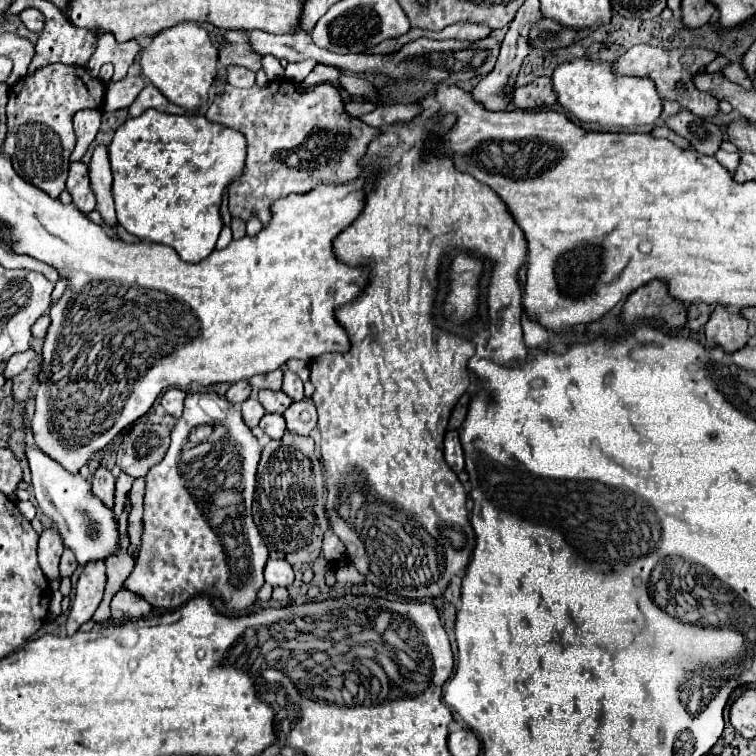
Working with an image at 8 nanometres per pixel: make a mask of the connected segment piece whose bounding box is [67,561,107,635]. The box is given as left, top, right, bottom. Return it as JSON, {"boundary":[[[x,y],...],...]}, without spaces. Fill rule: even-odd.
{"boundary":[[[91,561],[83,567],[83,573],[79,577],[79,583],[75,587],[75,601],[71,605],[71,613],[67,619],[67,633],[73,635],[79,631],[79,627],[89,621],[99,607],[105,591],[105,563],[103,561]]]}

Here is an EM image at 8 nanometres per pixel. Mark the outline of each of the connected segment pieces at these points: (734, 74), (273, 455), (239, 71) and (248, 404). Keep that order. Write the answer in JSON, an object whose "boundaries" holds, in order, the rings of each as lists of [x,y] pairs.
{"boundaries":[[[[729,63],[727,67],[723,67],[721,69],[721,73],[729,79],[729,81],[733,81],[733,83],[737,83],[737,85],[741,85],[743,89],[751,89],[751,79],[747,77],[747,73],[739,67],[739,65],[735,65],[735,63]]],[[[285,433],[279,441],[269,441],[257,469],[257,493],[253,503],[255,525],[263,535],[271,559],[285,559],[291,565],[313,563],[321,555],[325,521],[325,479],[321,461],[315,457],[311,437]]],[[[237,65],[227,67],[227,75],[229,75],[229,83],[233,87],[245,87],[245,89],[249,89],[249,87],[255,85],[255,73],[249,71],[249,69],[245,69],[245,67],[237,67]]],[[[251,395],[247,401],[241,403],[241,411],[243,411],[245,423],[247,423],[251,429],[257,427],[259,421],[261,421],[261,417],[265,415],[265,409],[263,409],[263,405],[259,403],[259,399],[257,399],[255,395]]]]}

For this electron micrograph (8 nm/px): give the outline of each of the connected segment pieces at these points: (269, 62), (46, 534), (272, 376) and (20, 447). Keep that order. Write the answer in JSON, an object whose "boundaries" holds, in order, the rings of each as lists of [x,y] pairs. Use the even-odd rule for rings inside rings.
{"boundaries":[[[[273,55],[262,56],[263,69],[269,80],[277,80],[284,77],[285,69],[280,64],[280,60]]],[[[49,527],[39,537],[39,565],[45,573],[45,577],[51,581],[53,577],[59,577],[59,557],[63,553],[65,545],[61,543],[61,535],[57,535],[55,527]]],[[[277,369],[273,373],[265,373],[265,375],[255,375],[249,379],[253,391],[259,389],[271,389],[271,391],[281,391],[281,383],[283,383],[283,369]]],[[[13,429],[10,432],[10,438],[8,441],[8,447],[12,450],[15,457],[18,459],[20,467],[22,469],[22,479],[31,485],[31,473],[28,465],[27,458],[25,457],[25,434],[21,429]]]]}

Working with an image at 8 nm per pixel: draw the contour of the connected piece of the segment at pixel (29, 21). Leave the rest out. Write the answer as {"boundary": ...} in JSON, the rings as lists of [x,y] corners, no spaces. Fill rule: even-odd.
{"boundary":[[[25,9],[25,11],[19,13],[19,17],[21,17],[23,25],[25,25],[29,31],[33,31],[33,33],[41,33],[41,31],[43,31],[45,19],[43,19],[43,15],[41,15],[37,9]]]}

